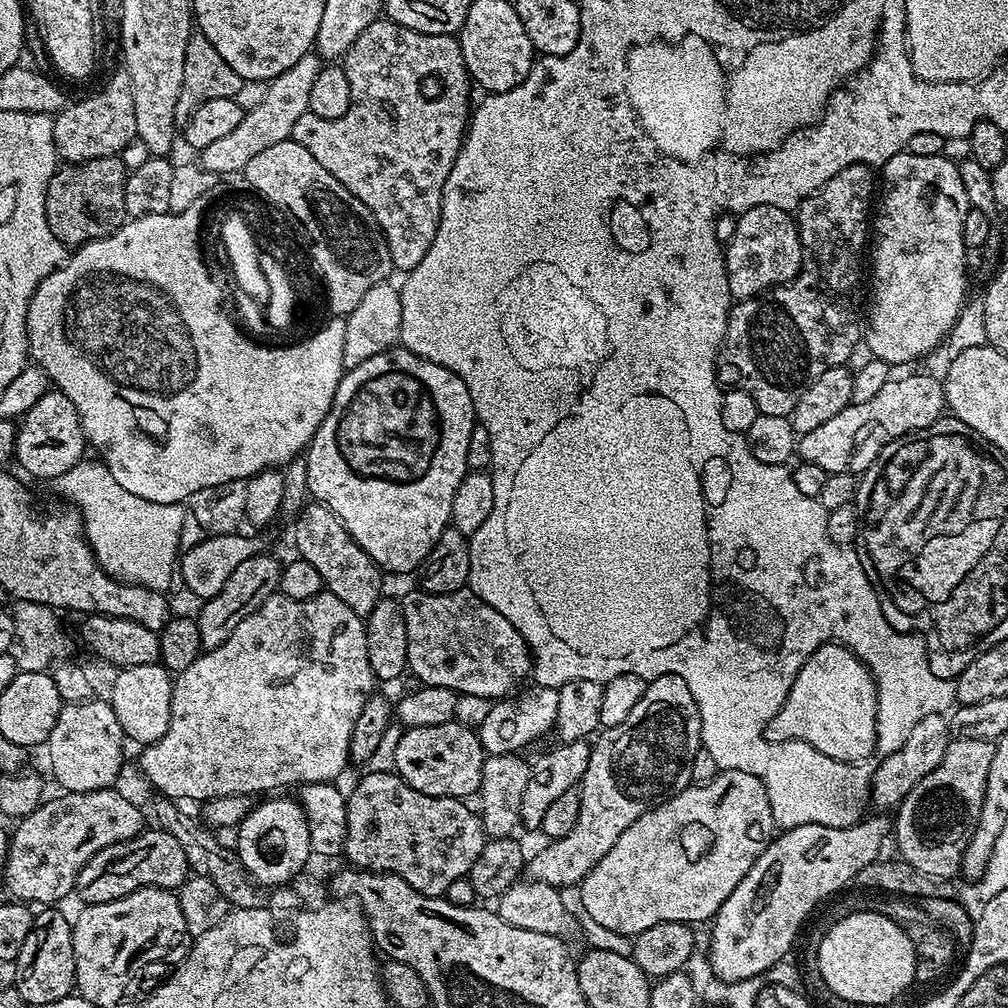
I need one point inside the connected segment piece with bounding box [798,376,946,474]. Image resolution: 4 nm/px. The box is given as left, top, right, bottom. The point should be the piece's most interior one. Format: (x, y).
(851, 441)

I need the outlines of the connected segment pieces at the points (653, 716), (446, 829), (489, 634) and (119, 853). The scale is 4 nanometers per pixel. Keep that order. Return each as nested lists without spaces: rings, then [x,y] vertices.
[[[662,674],[647,681],[642,702],[638,702],[638,706],[630,710],[630,718],[626,718],[626,722],[618,726],[603,729],[595,737],[588,765],[578,785],[580,813],[574,830],[570,830],[570,834],[566,834],[561,840],[548,842],[533,860],[531,857],[526,864],[527,875],[531,879],[546,882],[559,889],[579,885],[580,881],[586,878],[586,874],[594,870],[594,866],[603,858],[606,850],[610,850],[610,846],[618,842],[618,837],[621,836],[622,830],[626,830],[626,826],[642,818],[642,814],[646,814],[660,801],[667,800],[693,783],[691,764],[702,747],[701,730],[702,722],[698,706],[694,702],[694,694],[690,694],[690,686],[686,686],[681,676]]]
[[[395,771],[368,772],[346,796],[346,840],[343,855],[353,869],[366,872],[389,872],[402,882],[414,886],[424,896],[443,897],[450,882],[467,877],[485,842],[484,824],[477,809],[467,808],[463,799],[455,796],[431,796],[414,790]]]
[[[467,587],[454,590],[450,594],[434,594],[423,590],[415,590],[416,592],[408,592],[402,597],[400,604],[401,612],[405,616],[407,641],[409,643],[408,650],[408,666],[407,671],[416,675],[421,685],[424,686],[442,686],[460,696],[473,696],[474,698],[482,698],[489,702],[501,700],[504,697],[511,696],[529,679],[533,666],[532,651],[528,649],[528,643],[522,638],[522,634],[518,630],[514,630],[514,625],[510,623],[510,618],[506,618],[502,614],[498,614],[498,610],[494,610],[494,606],[490,606],[486,602],[482,602],[482,598],[478,598],[478,594],[474,594]]]
[[[163,827],[151,828],[139,832],[134,838],[120,840],[114,846],[98,850],[98,854],[82,866],[74,892],[84,899],[85,905],[114,902],[118,898],[126,898],[126,894],[134,894],[140,888],[181,888],[190,875],[186,850],[178,838]]]

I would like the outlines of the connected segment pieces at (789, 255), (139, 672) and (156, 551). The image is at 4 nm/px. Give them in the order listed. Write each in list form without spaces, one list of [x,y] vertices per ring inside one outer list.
[[[778,206],[745,208],[736,217],[737,230],[724,248],[733,301],[751,300],[778,284],[788,284],[800,272],[804,247],[793,213]]]
[[[147,664],[146,666],[130,666],[121,668],[112,680],[112,696],[110,703],[114,710],[114,718],[118,718],[118,726],[122,726],[125,737],[139,746],[147,746],[158,742],[162,734],[170,726],[170,702],[172,701],[173,673],[163,664]]]
[[[96,458],[81,460],[78,470],[62,474],[55,480],[54,488],[80,513],[80,521],[84,523],[84,539],[92,548],[102,570],[106,570],[115,580],[141,584],[152,592],[167,593],[172,579],[175,581],[178,576],[178,557],[181,555],[179,535],[182,533],[182,520],[186,511],[183,503],[146,502],[146,498],[138,498],[138,494],[129,494],[123,486],[118,486],[114,474],[110,474],[106,465]]]

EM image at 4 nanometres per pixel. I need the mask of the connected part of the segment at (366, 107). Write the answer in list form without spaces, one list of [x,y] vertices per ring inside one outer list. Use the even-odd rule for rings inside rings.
[[[377,18],[374,22],[370,22],[370,26],[366,26],[366,30],[362,30],[362,34],[358,34],[358,38],[354,38],[354,46],[350,46],[350,50],[342,57],[342,67],[346,79],[350,82],[350,110],[346,110],[346,114],[342,114],[342,118],[333,120],[318,118],[314,113],[308,111],[306,114],[302,114],[302,118],[298,118],[298,122],[294,122],[294,130],[290,139],[298,142],[298,146],[306,146],[306,150],[310,150],[311,156],[324,169],[330,170],[330,174],[334,174],[334,178],[338,178],[338,182],[342,182],[342,186],[346,186],[346,190],[350,190],[350,194],[354,194],[354,198],[361,200],[372,211],[380,227],[380,233],[386,238],[386,246],[390,250],[393,269],[400,271],[401,268],[401,273],[407,274],[418,266],[418,262],[422,262],[422,258],[426,258],[426,250],[430,250],[430,246],[438,234],[440,211],[442,210],[442,190],[446,186],[446,178],[450,178],[450,170],[454,170],[454,162],[460,154],[460,148],[464,145],[464,134],[468,130],[470,119],[468,99],[472,96],[474,81],[466,70],[466,62],[462,58],[462,46],[456,36],[422,34],[418,30],[398,26],[398,22],[387,18]],[[427,80],[440,80],[441,88],[437,96],[428,97],[424,93],[424,83]]]

